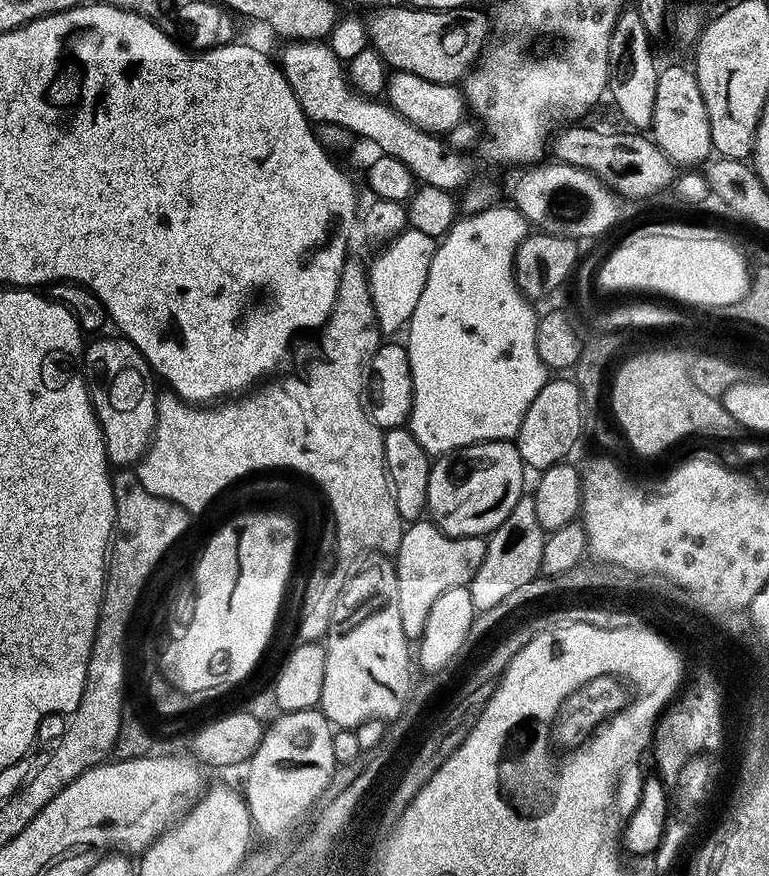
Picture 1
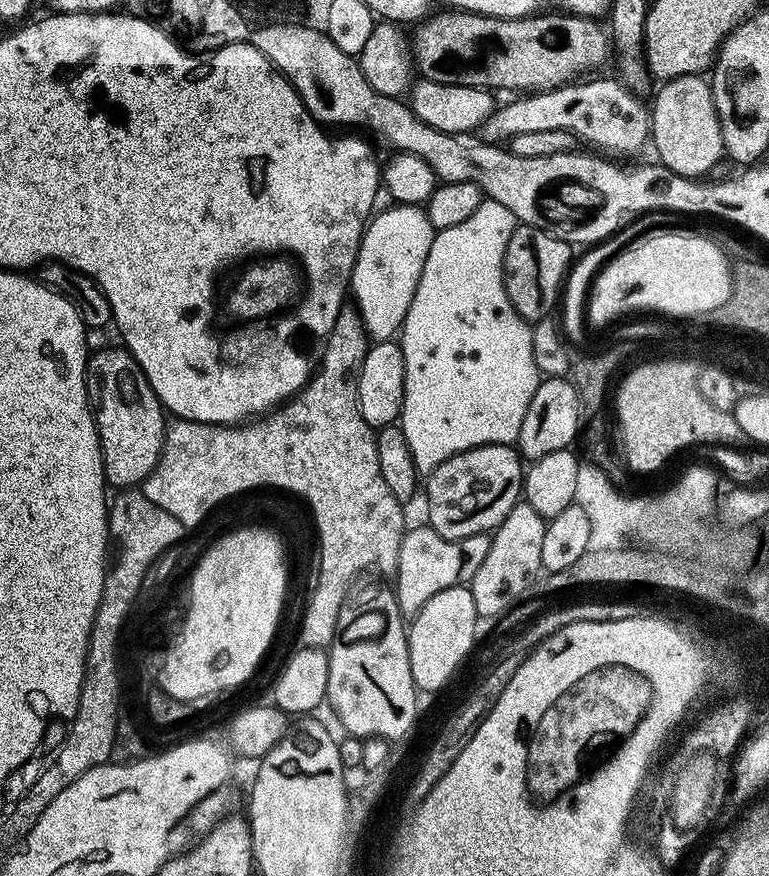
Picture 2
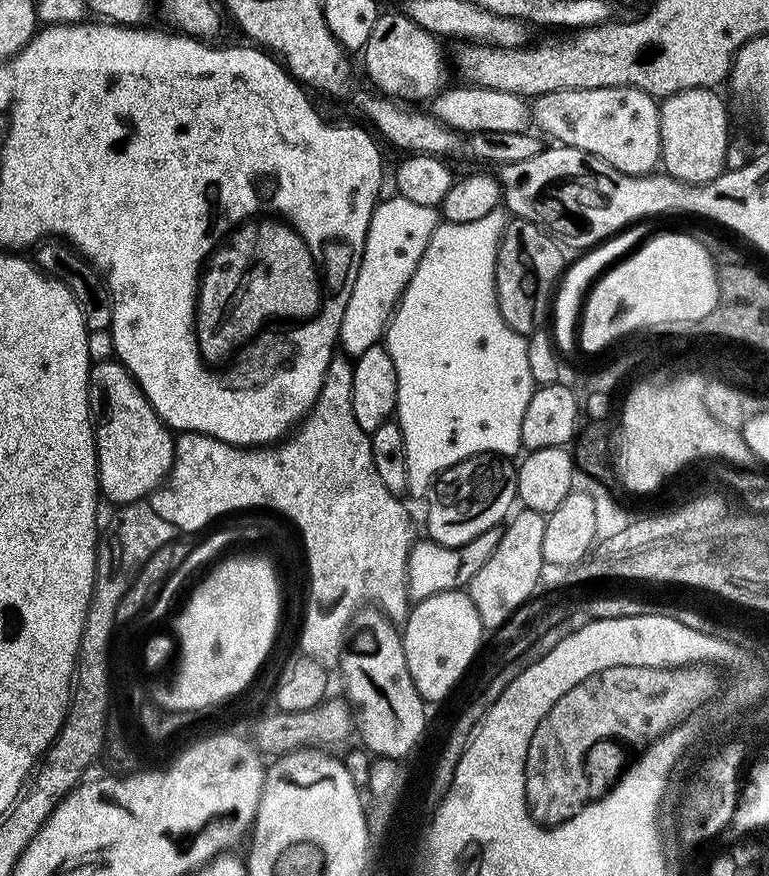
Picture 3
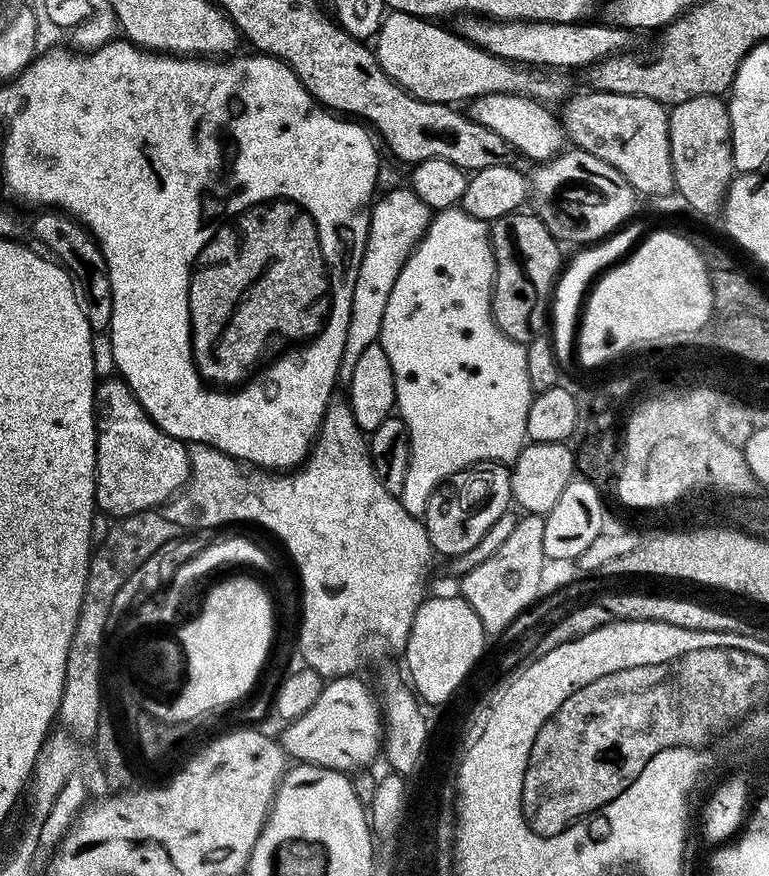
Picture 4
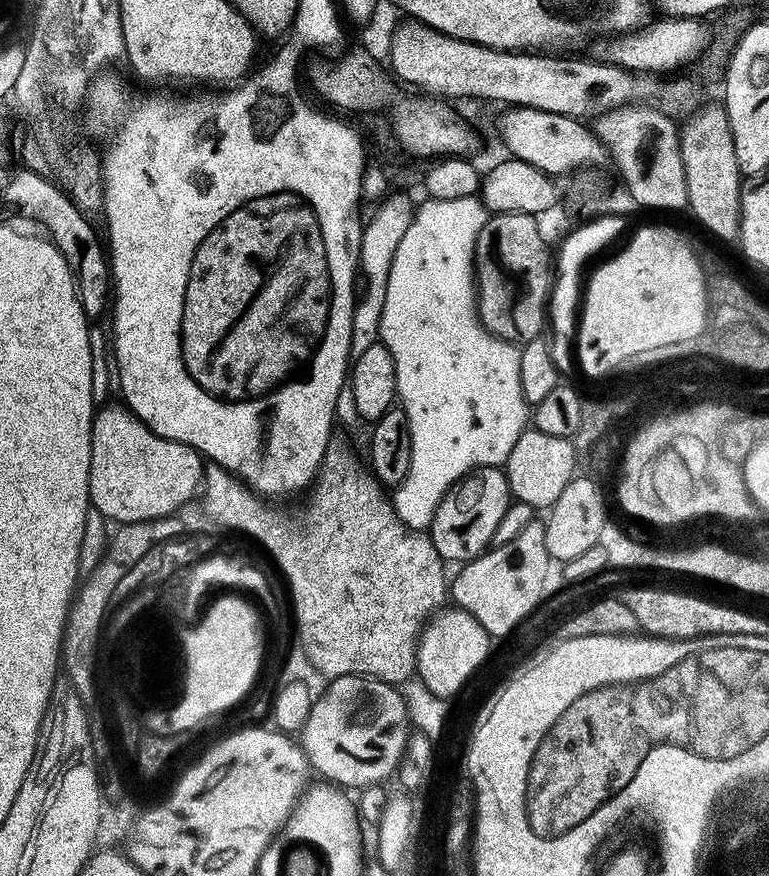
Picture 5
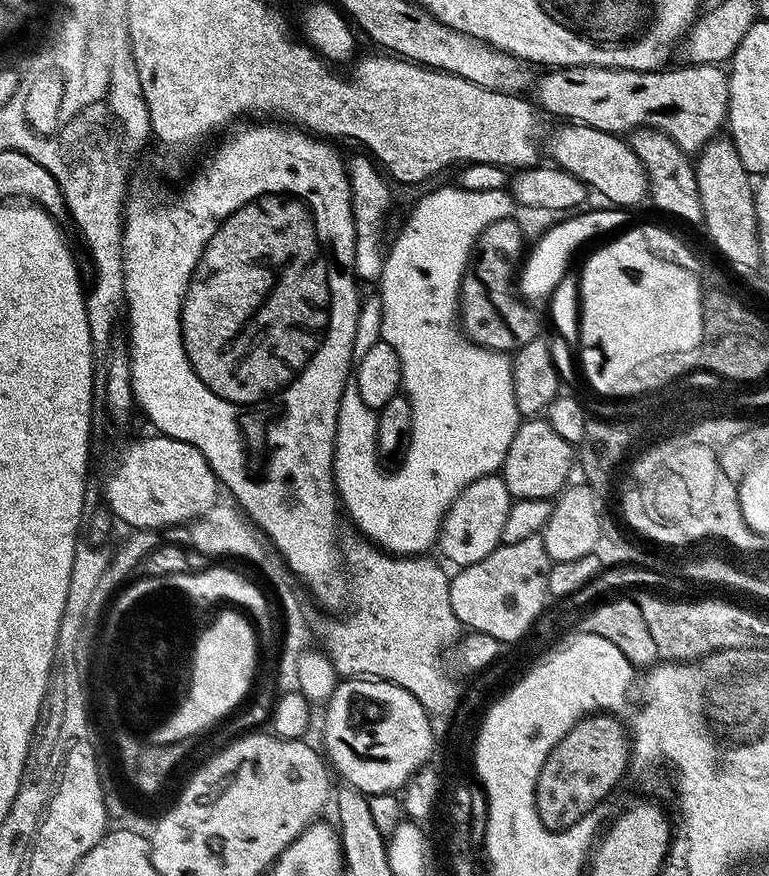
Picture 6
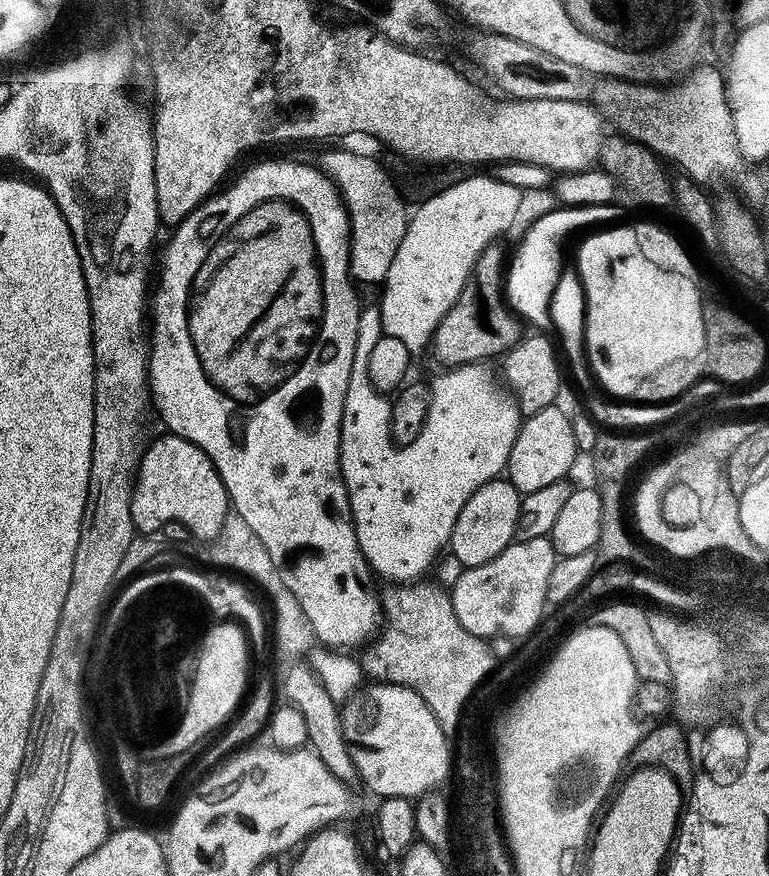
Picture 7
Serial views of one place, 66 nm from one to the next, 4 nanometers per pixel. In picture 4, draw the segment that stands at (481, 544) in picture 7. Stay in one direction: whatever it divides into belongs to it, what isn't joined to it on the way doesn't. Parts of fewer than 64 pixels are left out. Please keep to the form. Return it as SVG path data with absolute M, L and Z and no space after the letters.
M479 460L477 464L471 464L458 470L449 480L438 485L434 494L429 498L422 517L432 543L433 553L440 555L441 552L445 558L461 556L479 542L482 534L486 534L486 530L490 530L490 526L494 526L495 520L502 518L502 514L509 511L510 505L513 503L511 477L509 465L501 464L498 460Z

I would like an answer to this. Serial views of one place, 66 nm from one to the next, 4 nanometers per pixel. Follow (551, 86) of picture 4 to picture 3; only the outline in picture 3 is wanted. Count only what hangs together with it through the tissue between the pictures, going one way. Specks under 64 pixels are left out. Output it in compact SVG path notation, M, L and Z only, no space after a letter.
M381 11L380 17L374 22L374 30L370 30L370 38L366 38L366 46L362 50L364 72L372 79L371 87L377 93L400 102L431 101L446 84L444 81L446 52L440 49L440 44L441 41L437 37L431 32L422 30L422 26L414 23L403 11Z

